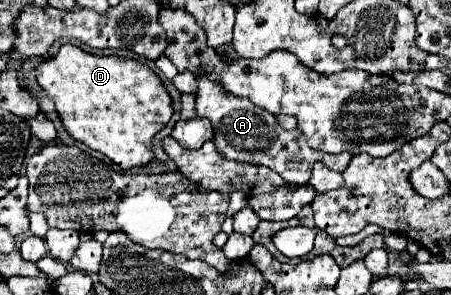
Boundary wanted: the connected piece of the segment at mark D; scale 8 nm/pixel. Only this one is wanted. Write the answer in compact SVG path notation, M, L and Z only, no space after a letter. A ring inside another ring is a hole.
M63 44L59 52L51 58L45 58L35 68L35 78L39 86L49 94L55 102L59 118L69 132L71 138L83 142L85 146L105 154L123 170L143 166L153 158L151 140L155 132L159 132L171 118L171 96L163 88L157 74L143 62L133 58L119 58L119 56L93 56L75 44Z

